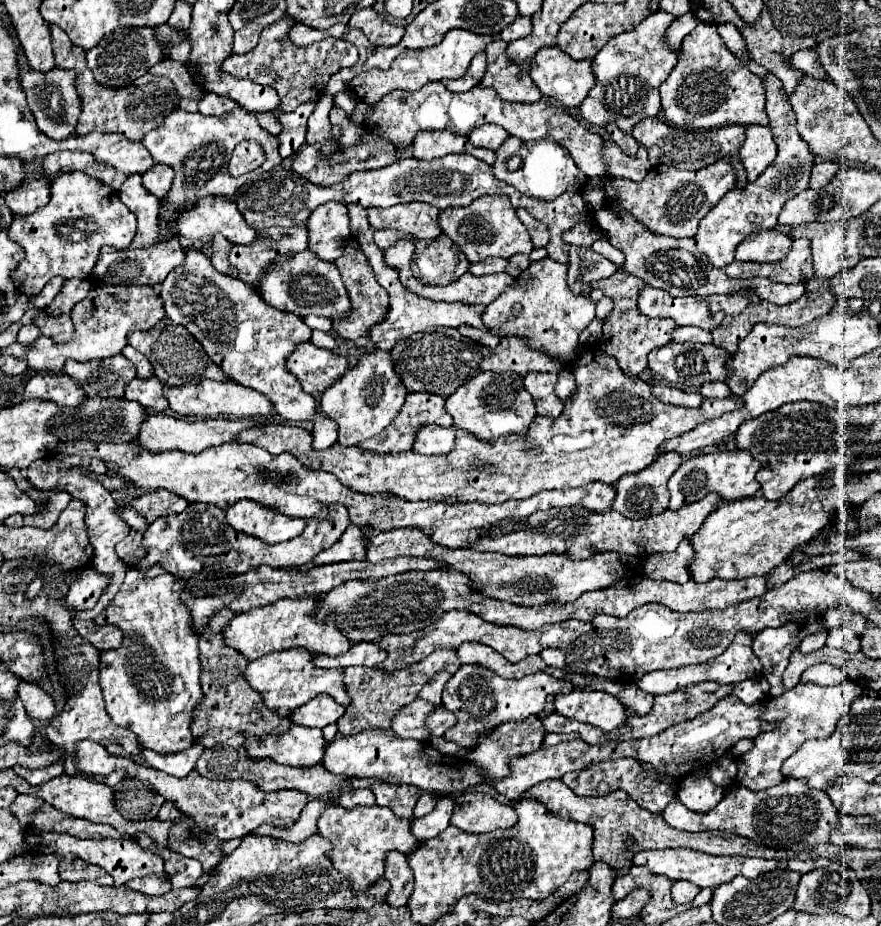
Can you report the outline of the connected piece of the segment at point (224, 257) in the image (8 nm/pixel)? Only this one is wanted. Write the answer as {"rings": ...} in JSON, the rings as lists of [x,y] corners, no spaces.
{"rings":[[[217,234],[212,238],[212,244],[210,244],[210,260],[212,260],[216,270],[220,270],[220,272],[224,272],[228,276],[236,276],[236,268],[232,268],[228,264],[231,247],[232,244],[226,238],[221,234]]]}

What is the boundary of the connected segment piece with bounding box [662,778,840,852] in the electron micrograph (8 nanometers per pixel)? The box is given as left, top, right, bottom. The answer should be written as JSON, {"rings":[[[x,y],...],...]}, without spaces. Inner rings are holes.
{"rings":[[[784,780],[778,786],[766,788],[766,790],[750,790],[738,784],[732,792],[728,792],[726,798],[720,800],[718,806],[714,806],[706,814],[696,814],[684,804],[674,798],[666,810],[664,820],[678,828],[688,832],[702,832],[702,830],[720,830],[720,832],[734,832],[740,836],[748,836],[756,840],[758,844],[770,846],[770,848],[790,848],[794,852],[802,852],[806,846],[828,842],[830,830],[836,826],[836,816],[840,812],[832,804],[826,792],[808,788],[806,780]]]}

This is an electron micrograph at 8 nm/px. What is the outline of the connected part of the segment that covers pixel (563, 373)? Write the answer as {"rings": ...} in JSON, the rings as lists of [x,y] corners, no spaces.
{"rings":[[[564,368],[564,370],[560,370],[560,380],[558,380],[558,384],[556,384],[556,394],[562,398],[562,402],[564,400],[568,400],[568,396],[572,394],[572,390],[574,390],[574,376],[572,376],[572,370],[570,368]]]}

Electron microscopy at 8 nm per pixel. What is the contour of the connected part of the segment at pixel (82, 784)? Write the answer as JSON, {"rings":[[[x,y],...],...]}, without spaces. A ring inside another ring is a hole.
{"rings":[[[62,774],[62,776],[56,776],[54,780],[42,784],[42,788],[36,792],[38,798],[42,798],[44,802],[52,804],[54,808],[58,808],[60,812],[68,814],[68,816],[74,816],[74,818],[84,818],[84,820],[90,820],[90,822],[100,822],[100,824],[110,824],[114,826],[120,834],[128,834],[128,836],[140,836],[140,834],[146,834],[150,836],[156,846],[166,846],[168,844],[168,834],[170,834],[170,828],[176,824],[176,820],[158,820],[158,818],[150,818],[150,820],[140,820],[140,822],[132,822],[132,820],[126,820],[118,810],[116,810],[116,800],[114,800],[114,788],[110,788],[108,784],[104,782],[96,782],[96,780],[88,780],[88,776],[68,776],[68,774]]]}

